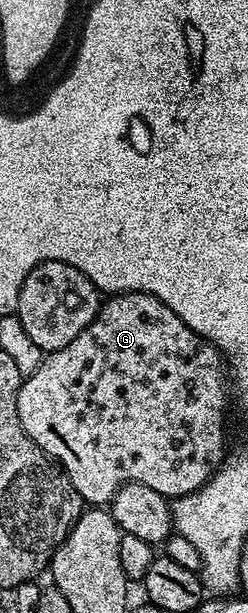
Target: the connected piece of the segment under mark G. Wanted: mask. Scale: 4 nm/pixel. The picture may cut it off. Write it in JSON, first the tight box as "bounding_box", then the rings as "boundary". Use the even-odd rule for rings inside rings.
{"bounding_box":[17,290,231,508],"boundary":[[[138,290],[106,297],[97,310],[95,320],[91,320],[91,324],[87,324],[87,328],[83,328],[83,332],[79,332],[79,336],[71,340],[71,344],[48,351],[42,358],[45,359],[38,364],[37,371],[22,381],[17,393],[19,420],[33,443],[68,474],[71,484],[79,492],[82,503],[93,508],[104,507],[112,503],[118,488],[127,485],[128,482],[147,484],[147,488],[155,488],[155,492],[170,500],[181,498],[185,494],[195,492],[209,481],[218,466],[224,462],[227,453],[225,409],[229,406],[229,398],[231,402],[231,382],[227,377],[227,363],[216,346],[212,346],[200,338],[194,330],[187,328],[187,324],[183,324],[183,320],[179,320],[179,316],[175,316],[175,312],[171,312],[171,308],[163,304],[163,300],[150,294],[141,294]]]}

